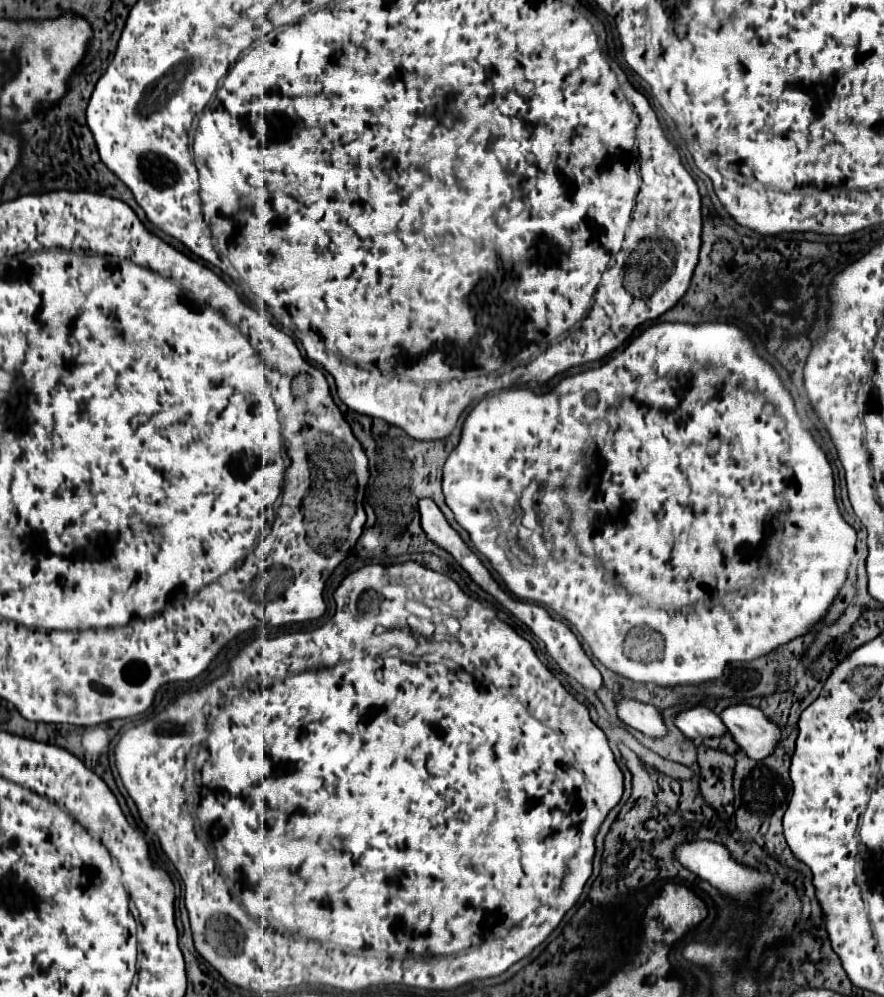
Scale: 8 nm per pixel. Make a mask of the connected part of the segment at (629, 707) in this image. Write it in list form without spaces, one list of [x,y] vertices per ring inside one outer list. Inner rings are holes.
[[[615,697],[617,703],[617,715],[619,719],[629,725],[631,729],[637,729],[649,737],[665,737],[667,727],[663,723],[661,713],[647,703],[635,701],[635,699],[625,699],[625,697]]]

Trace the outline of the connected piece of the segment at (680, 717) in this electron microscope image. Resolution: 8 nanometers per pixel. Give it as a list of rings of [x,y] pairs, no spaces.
[[[695,705],[693,709],[685,709],[685,711],[677,713],[675,725],[689,739],[719,737],[725,733],[723,721],[705,705]]]

